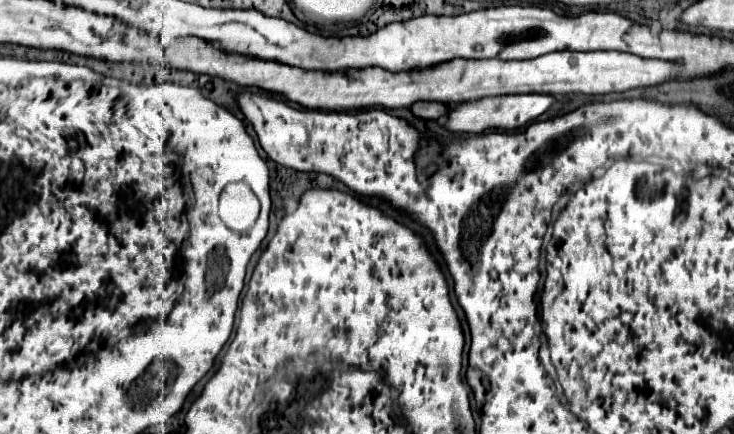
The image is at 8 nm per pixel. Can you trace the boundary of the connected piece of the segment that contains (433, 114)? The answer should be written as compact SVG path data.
M422 101L422 103L416 103L410 107L412 113L420 119L426 119L426 121L436 121L438 117L446 115L446 107L440 105L440 103L430 103L430 101Z

